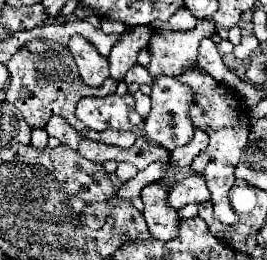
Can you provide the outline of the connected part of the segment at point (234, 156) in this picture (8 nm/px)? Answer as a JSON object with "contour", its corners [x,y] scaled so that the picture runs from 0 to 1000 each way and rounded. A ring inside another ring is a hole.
{"contour":[[[700,258],[663,304],[678,319],[693,319],[700,335],[715,335],[715,350],[723,350],[723,412],[708,412],[715,473],[730,488],[745,488],[745,496],[768,496],[775,519],[783,519],[783,565],[768,581],[753,581],[753,596],[738,596],[738,612],[723,612],[715,658],[730,658],[730,665],[768,681],[775,719],[790,735],[805,835],[828,858],[865,865],[865,858],[888,850],[888,827],[858,796],[850,742],[858,742],[865,712],[880,704],[873,658],[880,658],[880,635],[895,627],[903,581],[910,581],[910,565],[925,550],[933,481],[940,481],[940,465],[933,465],[933,412],[910,404],[910,427],[903,427],[903,404],[888,388],[888,358],[850,342],[835,319],[813,319],[783,281],[768,281],[745,258]]]}

